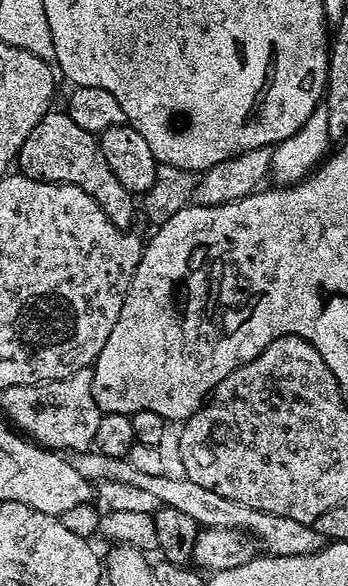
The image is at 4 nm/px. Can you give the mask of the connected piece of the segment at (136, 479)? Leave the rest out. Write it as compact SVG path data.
M80 451L71 458L71 463L87 481L99 483L113 481L114 483L130 483L130 487L139 487L153 493L161 505L174 507L174 511L182 511L182 515L190 515L197 526L207 529L238 529L241 533L258 542L259 548L265 554L274 557L286 555L310 555L323 549L326 538L312 525L298 523L298 519L286 519L282 515L274 515L266 511L258 511L254 507L246 507L242 503L234 503L234 499L226 499L226 495L217 495L206 487L194 483L189 477L170 479L163 473L145 475L138 471L129 461L122 457L102 455L95 451Z

